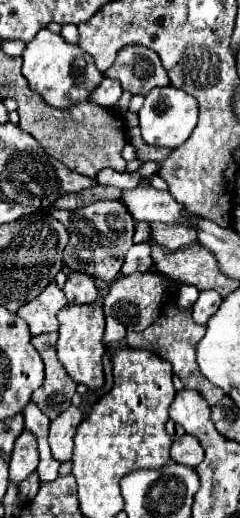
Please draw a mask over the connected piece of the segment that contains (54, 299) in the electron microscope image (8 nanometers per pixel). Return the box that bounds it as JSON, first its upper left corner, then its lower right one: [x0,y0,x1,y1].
[18,282,66,336]

